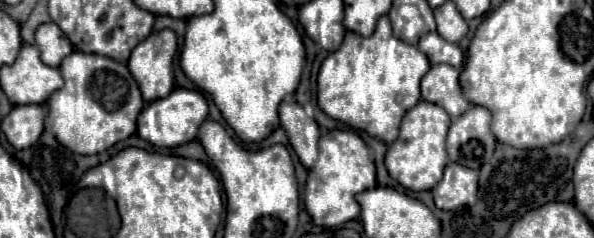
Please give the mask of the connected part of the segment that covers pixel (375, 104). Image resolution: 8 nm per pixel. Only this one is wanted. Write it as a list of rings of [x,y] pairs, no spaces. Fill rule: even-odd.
[[[381,16],[369,38],[347,32],[341,48],[323,60],[317,78],[317,102],[327,116],[391,144],[399,136],[399,124],[405,112],[421,98],[419,82],[427,70],[427,56],[395,38],[389,18]]]

